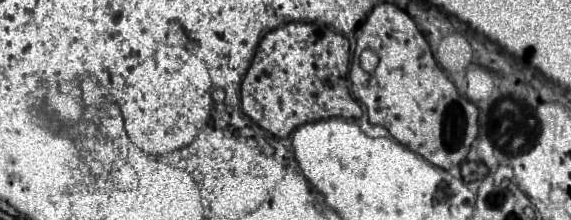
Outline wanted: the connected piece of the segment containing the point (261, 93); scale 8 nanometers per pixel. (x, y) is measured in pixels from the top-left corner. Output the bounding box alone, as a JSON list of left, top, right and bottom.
[242,22,362,138]

